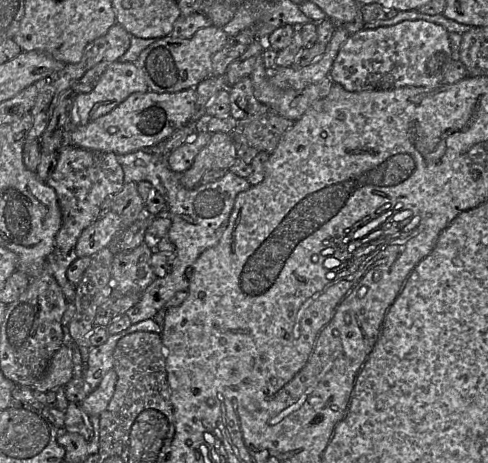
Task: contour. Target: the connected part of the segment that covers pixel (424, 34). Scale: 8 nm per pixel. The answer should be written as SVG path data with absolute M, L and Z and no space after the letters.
M404 20L392 26L362 28L350 34L334 60L329 77L350 92L387 90L405 86L434 87L444 84L446 70L453 61L449 32L441 25L419 20Z

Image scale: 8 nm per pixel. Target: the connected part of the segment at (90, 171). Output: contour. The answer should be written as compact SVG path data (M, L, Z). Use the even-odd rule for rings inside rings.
M72 144L58 153L57 165L45 181L56 192L62 223L54 240L54 248L46 257L48 268L61 287L67 302L73 302L76 286L69 282L66 271L78 258L75 246L82 231L101 216L100 205L110 195L118 193L124 185L124 172L115 153L99 152L75 147Z

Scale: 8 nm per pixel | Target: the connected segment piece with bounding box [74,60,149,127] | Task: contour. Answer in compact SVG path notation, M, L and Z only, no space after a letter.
M135 62L111 63L90 93L76 97L74 126L82 126L108 114L128 96L147 92L149 87Z

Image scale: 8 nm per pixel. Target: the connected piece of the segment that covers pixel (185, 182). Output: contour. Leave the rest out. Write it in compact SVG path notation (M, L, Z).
M216 132L196 156L192 166L180 175L180 183L186 189L197 187L204 174L210 170L227 170L237 158L238 146L231 133Z

